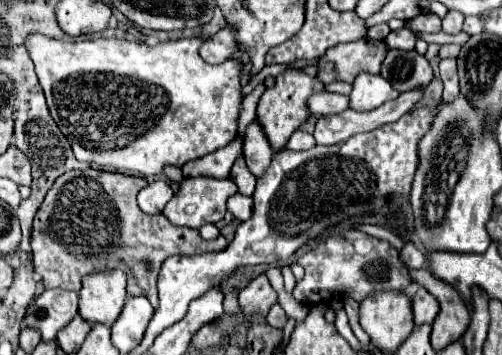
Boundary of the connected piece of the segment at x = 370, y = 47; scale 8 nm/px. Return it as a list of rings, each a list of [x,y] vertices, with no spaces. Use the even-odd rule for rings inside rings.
[[[368,37],[352,43],[338,43],[336,47],[328,49],[320,57],[318,79],[322,83],[332,83],[332,81],[352,83],[354,77],[362,71],[380,73],[386,53],[388,53],[388,47],[384,41],[374,41]],[[326,63],[336,65],[336,69],[326,71]]]

